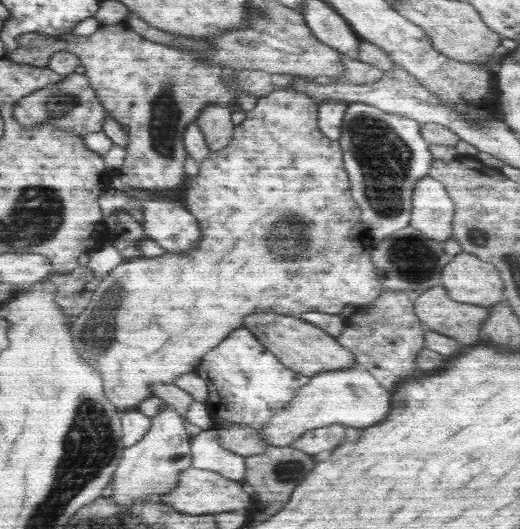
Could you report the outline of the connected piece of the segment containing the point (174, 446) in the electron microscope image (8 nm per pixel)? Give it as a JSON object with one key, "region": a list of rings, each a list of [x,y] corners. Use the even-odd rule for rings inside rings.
{"region":[[[165,405],[158,415],[152,418],[151,426],[147,434],[137,444],[123,449],[119,465],[112,474],[107,491],[116,505],[130,509],[135,503],[150,502],[155,496],[168,493],[178,485],[182,472],[191,467],[191,437],[185,428],[184,416],[181,416],[173,408],[173,405]]]}

